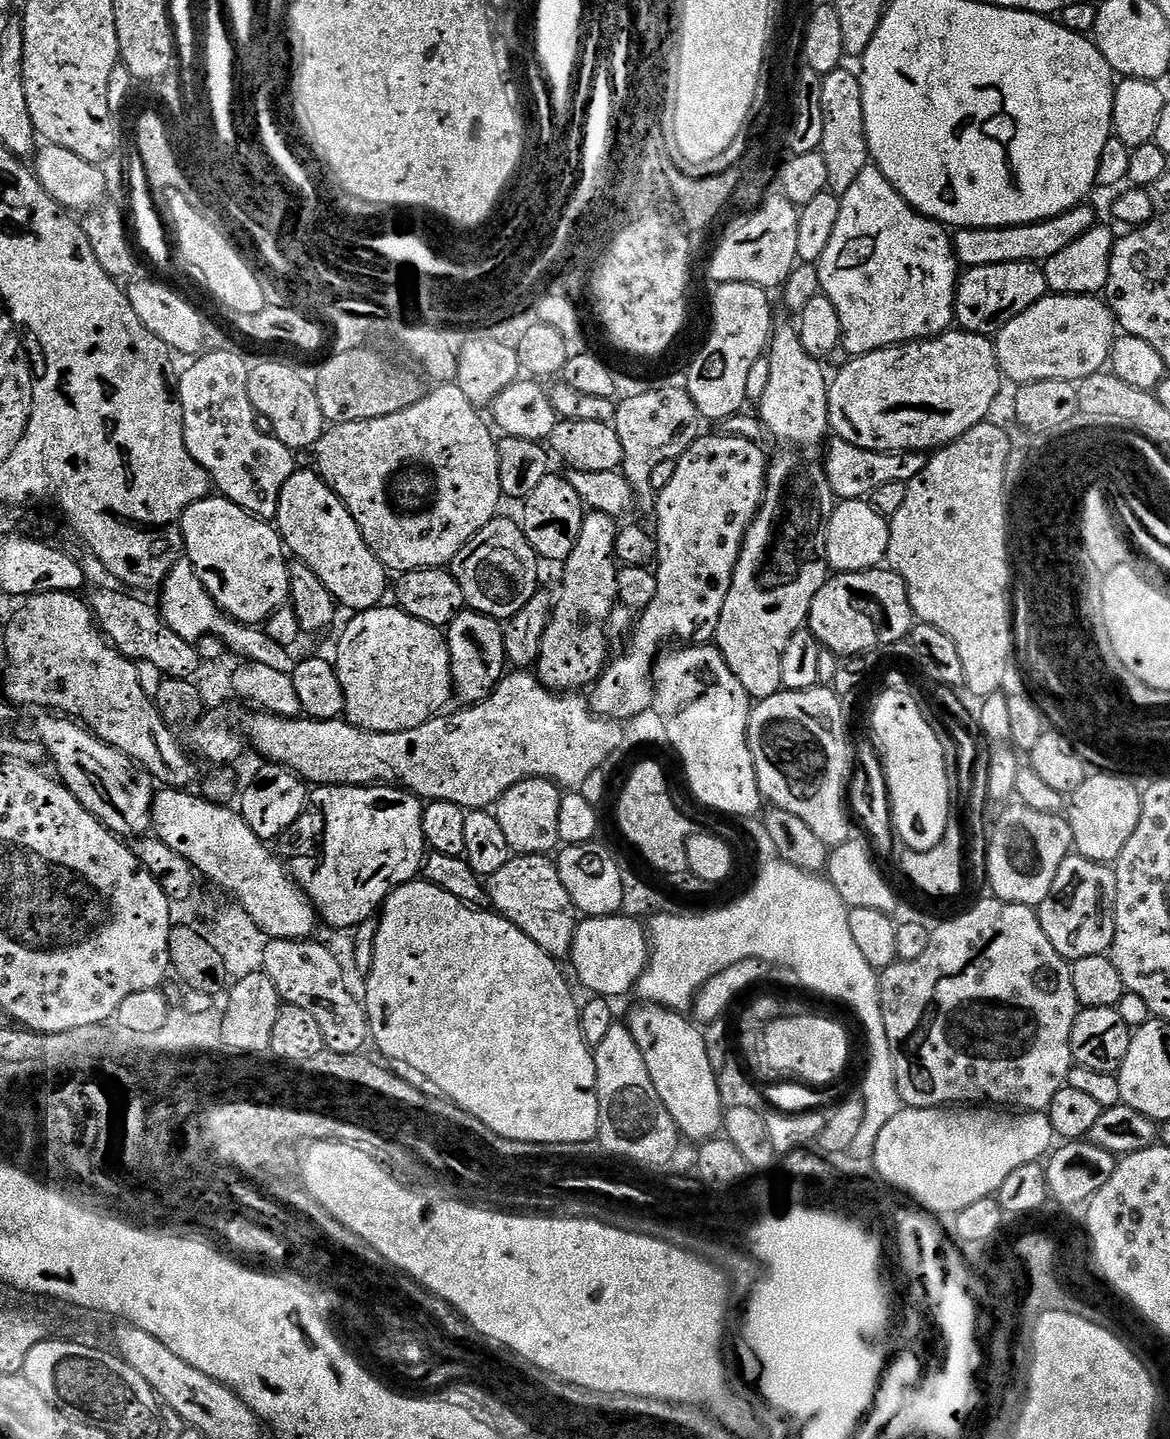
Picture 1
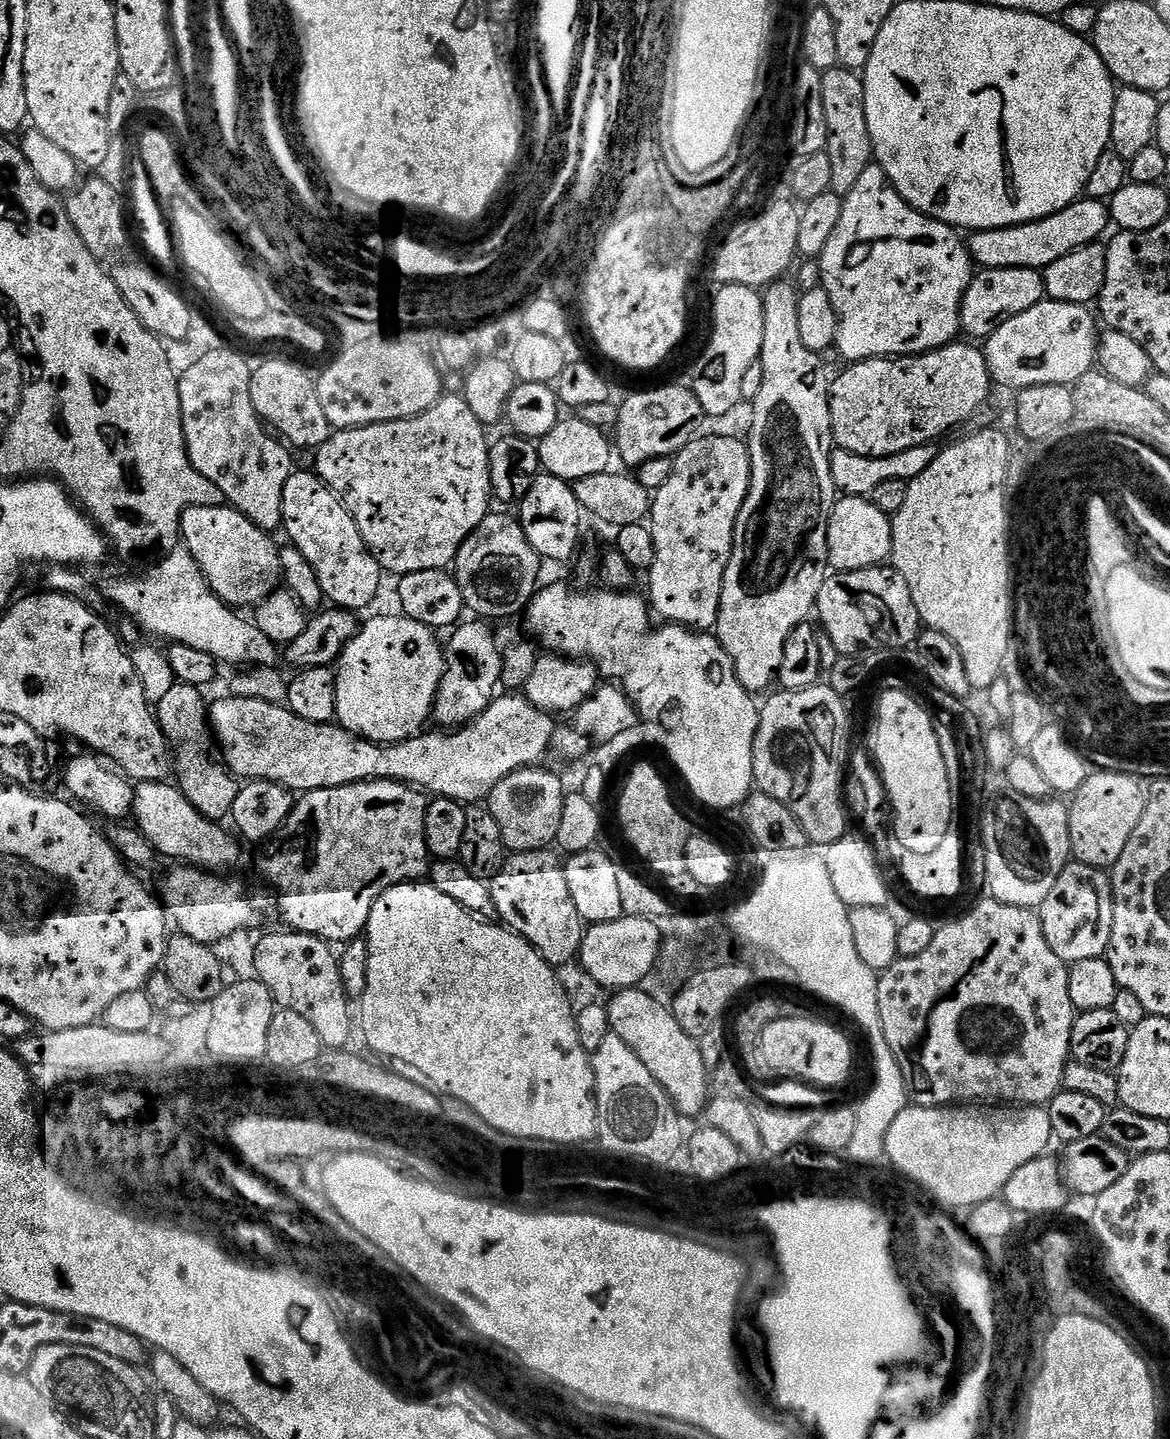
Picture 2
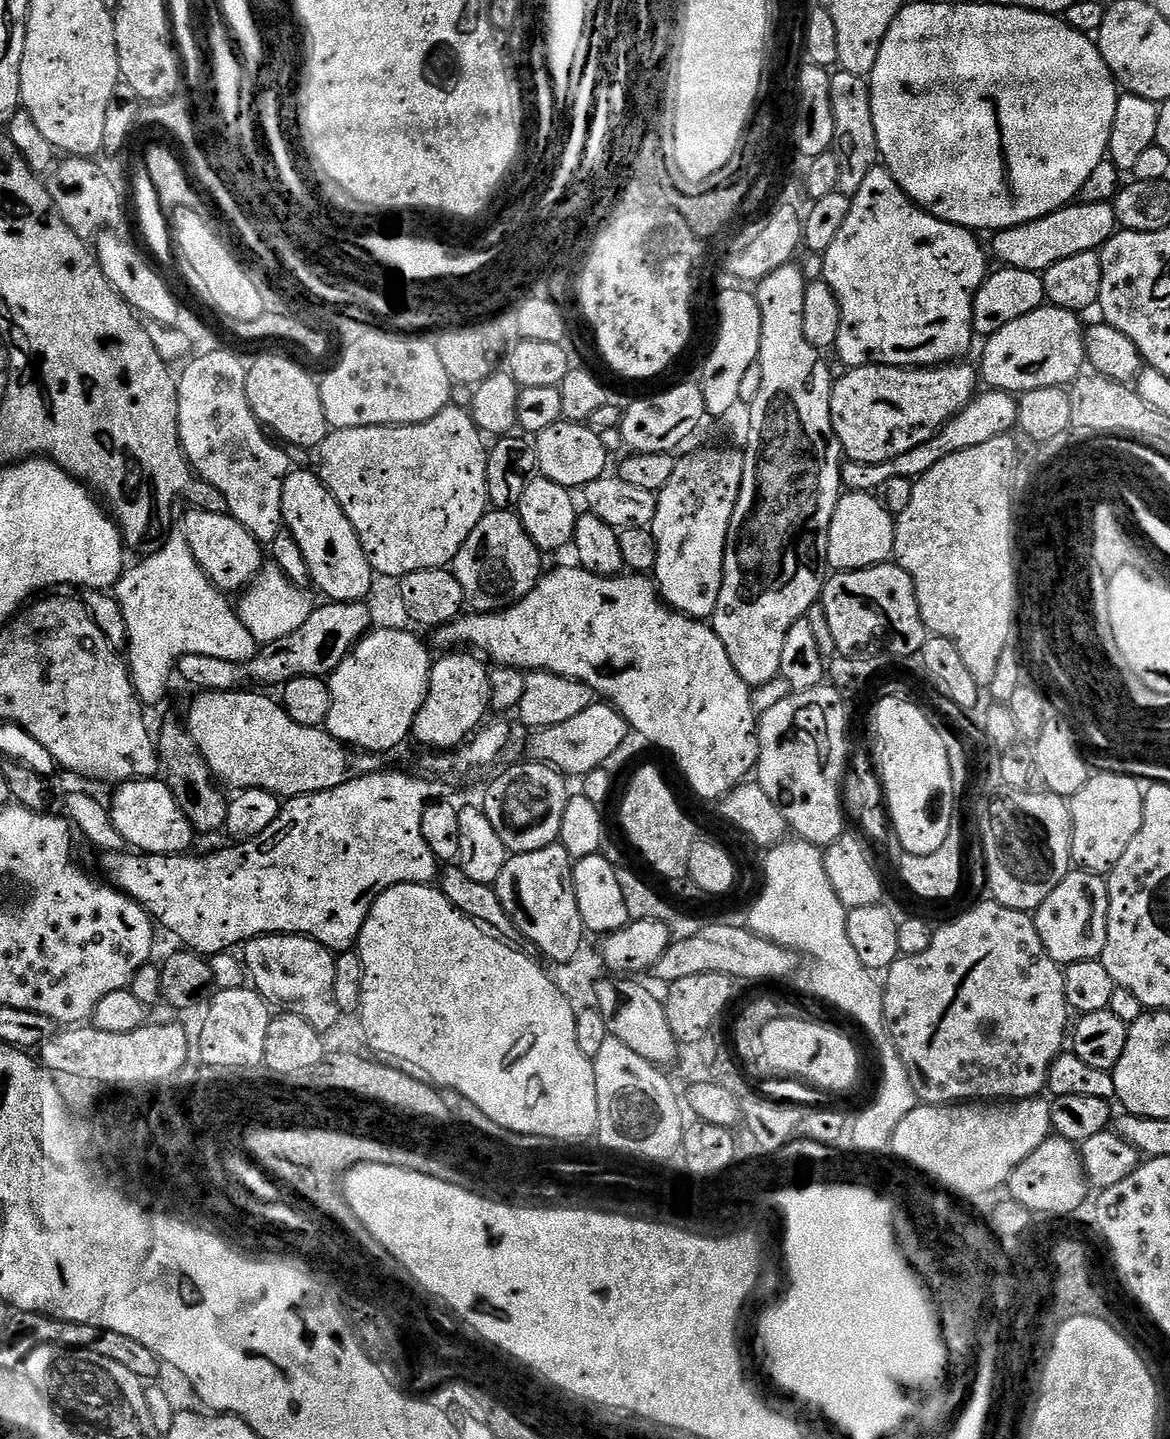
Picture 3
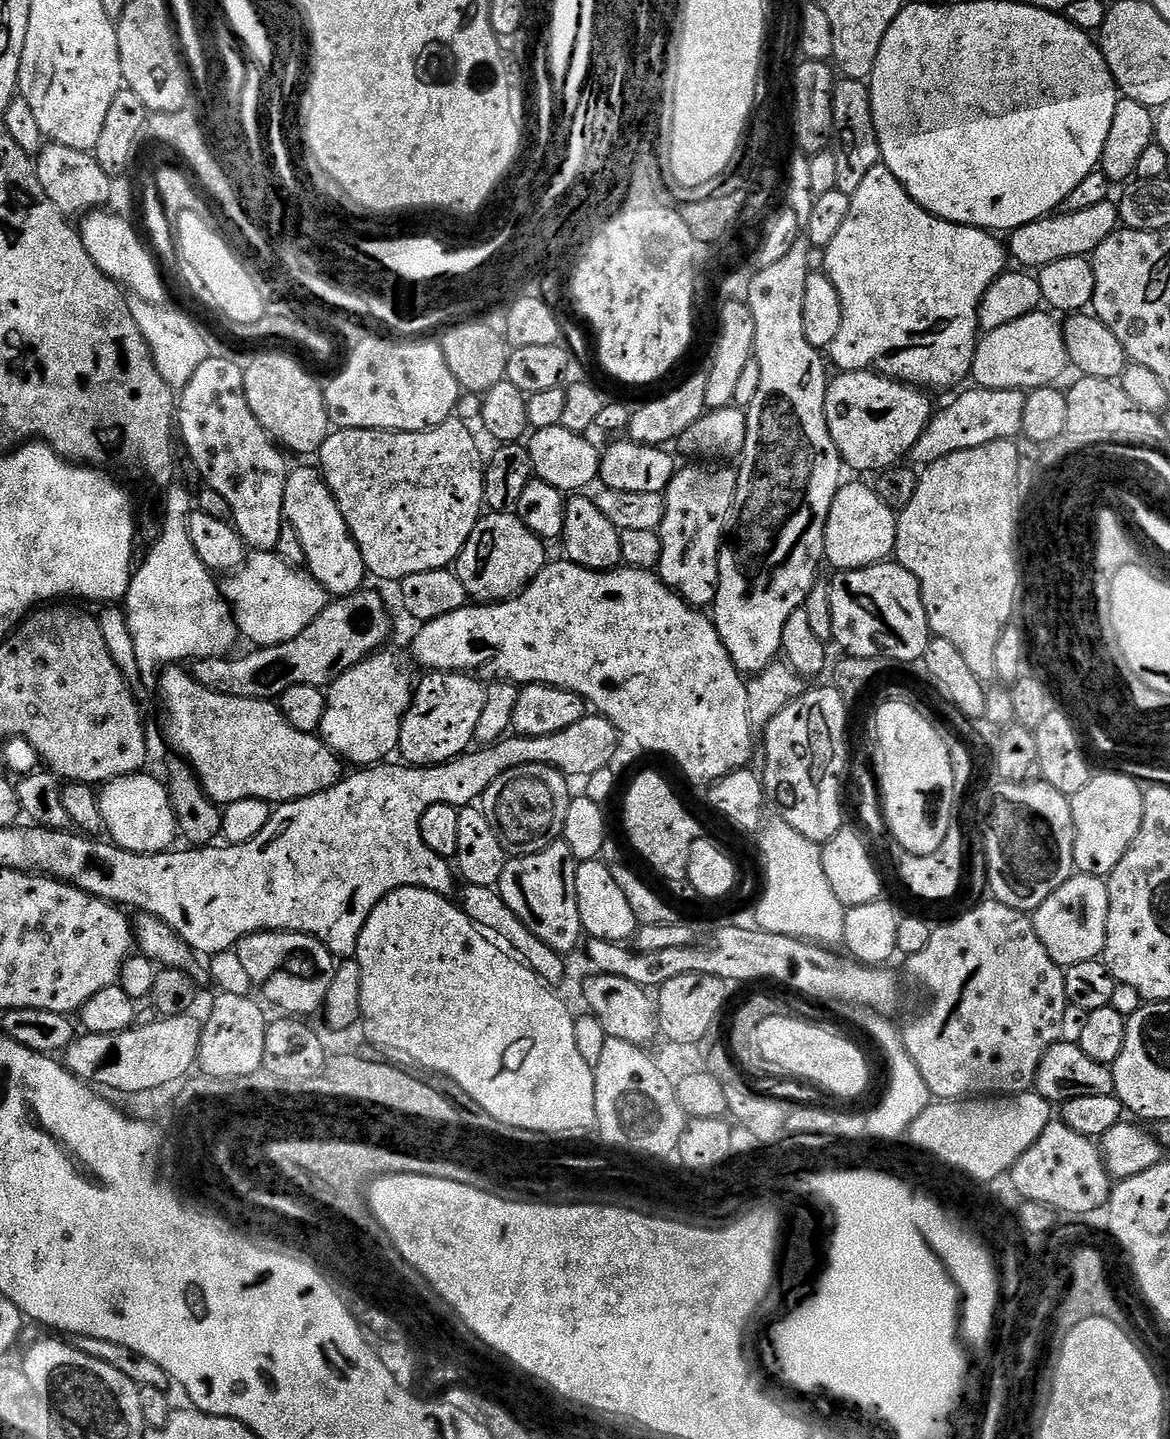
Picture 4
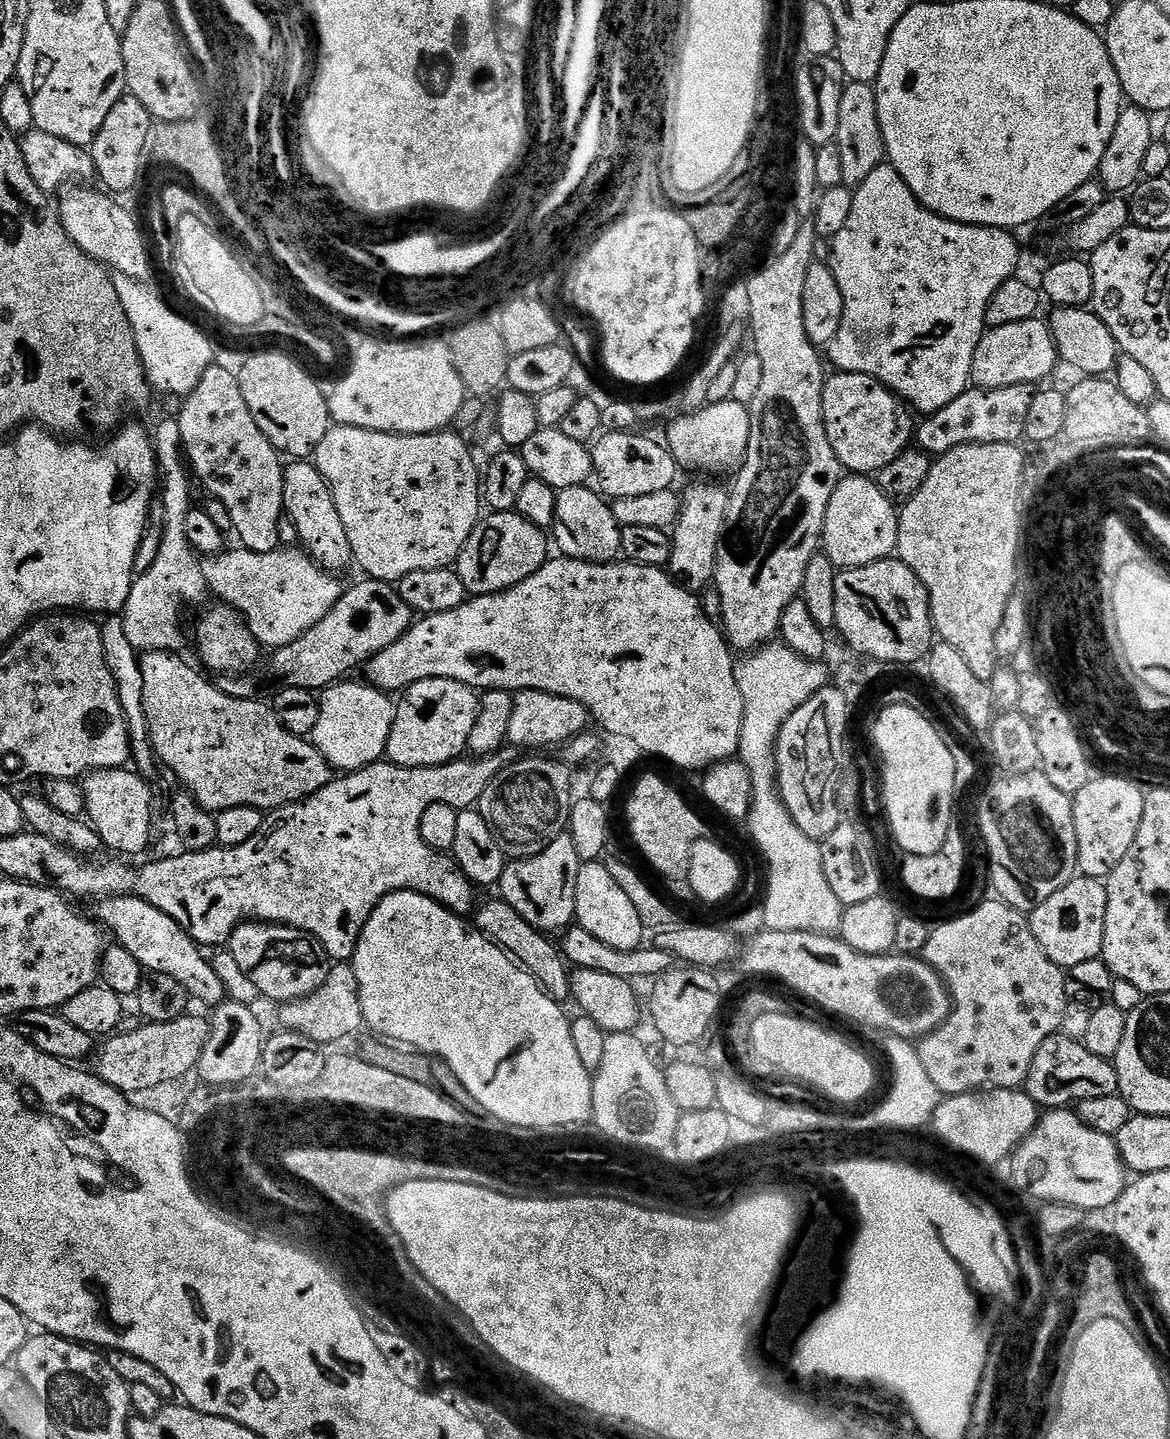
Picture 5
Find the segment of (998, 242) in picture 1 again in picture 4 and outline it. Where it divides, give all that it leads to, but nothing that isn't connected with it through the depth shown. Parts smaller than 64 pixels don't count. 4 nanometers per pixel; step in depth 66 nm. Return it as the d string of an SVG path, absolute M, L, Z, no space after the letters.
M1109 199L1086 210L1053 214L1021 228L1013 228L1007 237L1006 247L1011 259L1015 263L1017 260L1021 269L1039 270L1062 258L1091 257L1098 250L1098 246L1102 246L1102 242L1106 242L1106 238L1110 238L1110 234L1117 232L1120 227L1120 209Z

